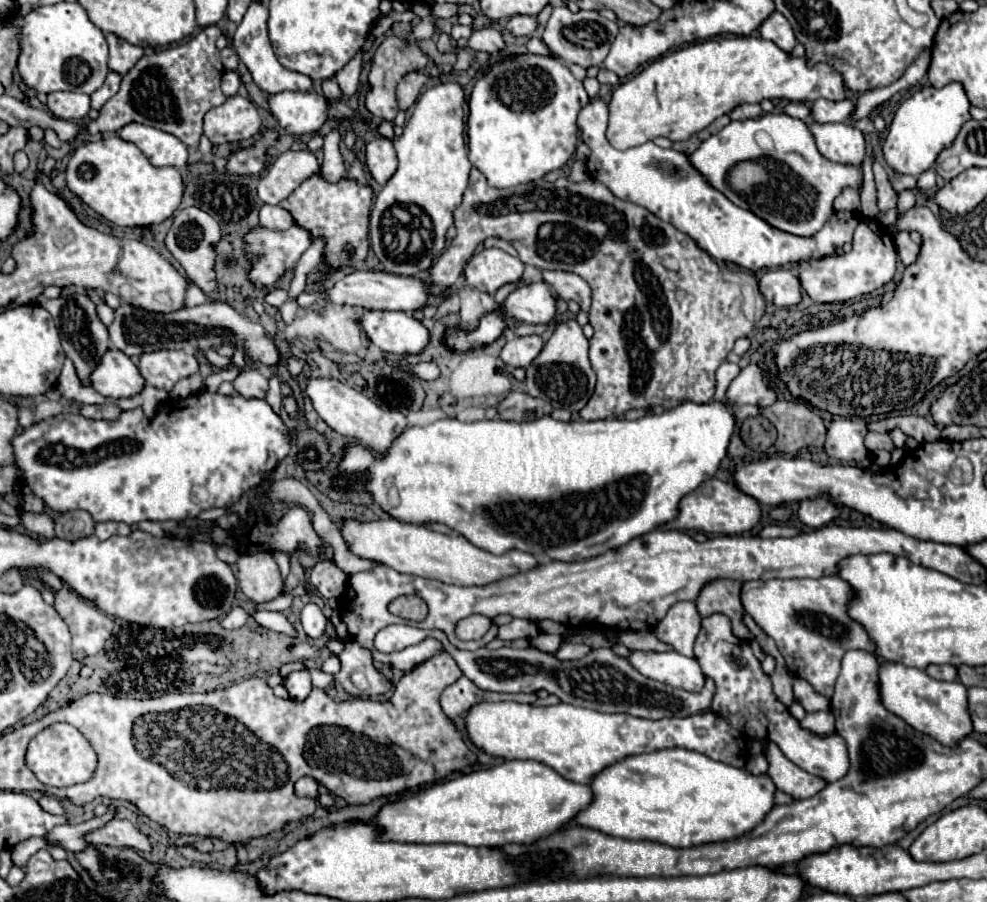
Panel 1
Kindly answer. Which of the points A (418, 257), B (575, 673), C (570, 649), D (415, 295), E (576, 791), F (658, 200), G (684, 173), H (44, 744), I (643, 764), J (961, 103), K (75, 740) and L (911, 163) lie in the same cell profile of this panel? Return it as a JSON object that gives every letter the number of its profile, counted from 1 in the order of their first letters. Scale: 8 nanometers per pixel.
{"A":1,"B":2,"C":3,"D":4,"E":5,"F":6,"G":6,"H":7,"I":8,"J":9,"K":7,"L":9}

